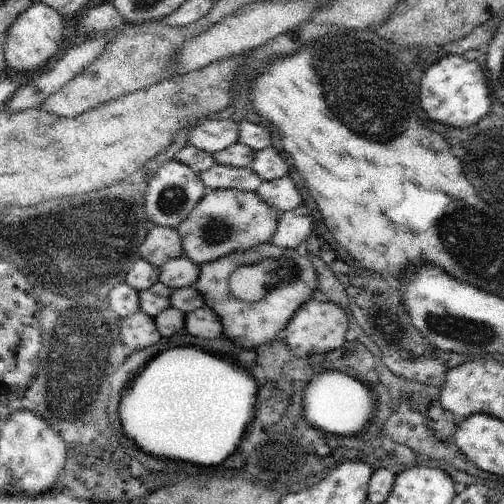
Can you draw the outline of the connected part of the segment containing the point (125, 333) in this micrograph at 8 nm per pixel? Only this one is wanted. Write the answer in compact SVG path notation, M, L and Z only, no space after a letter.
M142 310L121 318L119 330L122 342L132 352L140 352L144 348L150 348L161 339L155 321Z

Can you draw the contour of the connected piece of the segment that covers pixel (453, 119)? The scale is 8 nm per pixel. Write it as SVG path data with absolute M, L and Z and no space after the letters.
M446 56L436 62L421 80L420 98L422 108L430 120L436 120L454 128L476 126L488 112L492 94L486 88L486 78L476 62L466 60L464 56Z

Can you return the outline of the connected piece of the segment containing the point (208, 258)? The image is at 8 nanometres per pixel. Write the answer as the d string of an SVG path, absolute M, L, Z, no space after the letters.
M218 189L205 195L186 220L178 224L177 230L182 240L184 257L202 266L236 250L250 250L258 244L271 242L279 218L280 213L276 208L268 206L268 202L264 202L256 191Z

